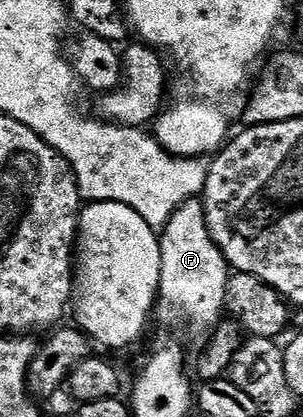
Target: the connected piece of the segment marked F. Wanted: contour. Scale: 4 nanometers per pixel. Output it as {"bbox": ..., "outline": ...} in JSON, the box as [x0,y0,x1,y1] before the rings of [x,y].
{"bbox":[157,198,229,330],"outline":[[[199,198],[192,200],[186,200],[181,207],[178,208],[169,218],[169,222],[164,224],[161,231],[158,233],[159,237],[159,249],[161,250],[161,278],[159,279],[159,296],[162,303],[158,305],[157,316],[160,316],[165,323],[171,328],[207,328],[211,330],[220,323],[221,317],[219,314],[223,314],[225,305],[227,302],[227,281],[229,279],[229,265],[227,259],[221,254],[221,250],[213,242],[213,238],[209,232],[209,226],[207,225],[207,215],[203,209],[203,201]]]}

